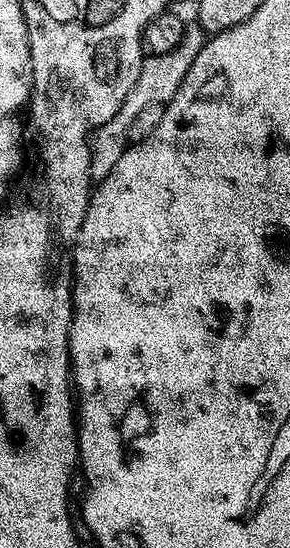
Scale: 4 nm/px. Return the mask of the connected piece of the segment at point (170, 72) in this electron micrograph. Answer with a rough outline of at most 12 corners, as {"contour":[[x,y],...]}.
{"contour":[[184,29],[173,52],[144,57],[117,116],[91,136],[92,179],[113,172],[133,120],[173,100],[205,35]]}

